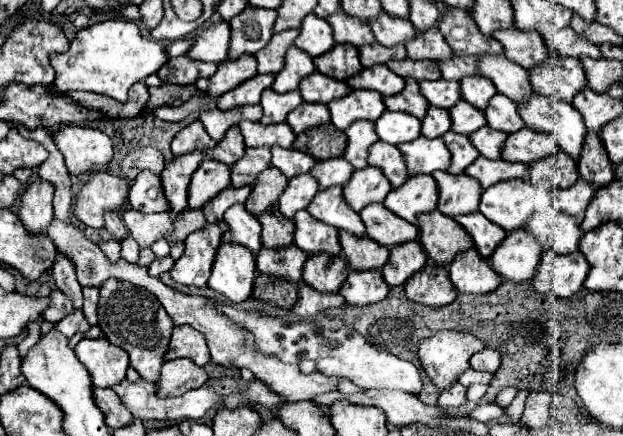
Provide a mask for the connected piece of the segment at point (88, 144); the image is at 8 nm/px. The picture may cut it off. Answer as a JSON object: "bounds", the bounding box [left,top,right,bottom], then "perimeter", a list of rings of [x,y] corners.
{"bounds":[53,126,113,174],"perimeter":[[[63,126],[53,134],[53,140],[65,156],[69,174],[83,174],[105,166],[113,158],[113,144],[107,134],[95,128]]]}

